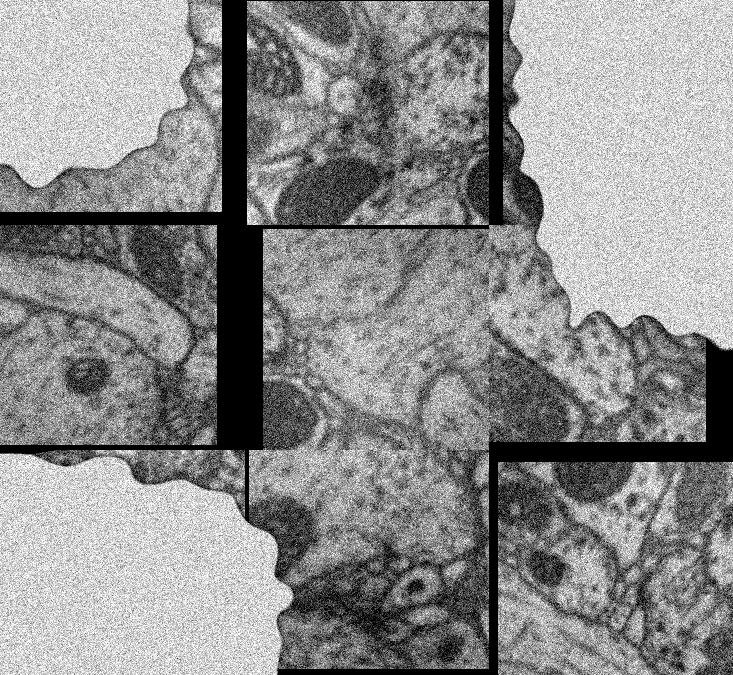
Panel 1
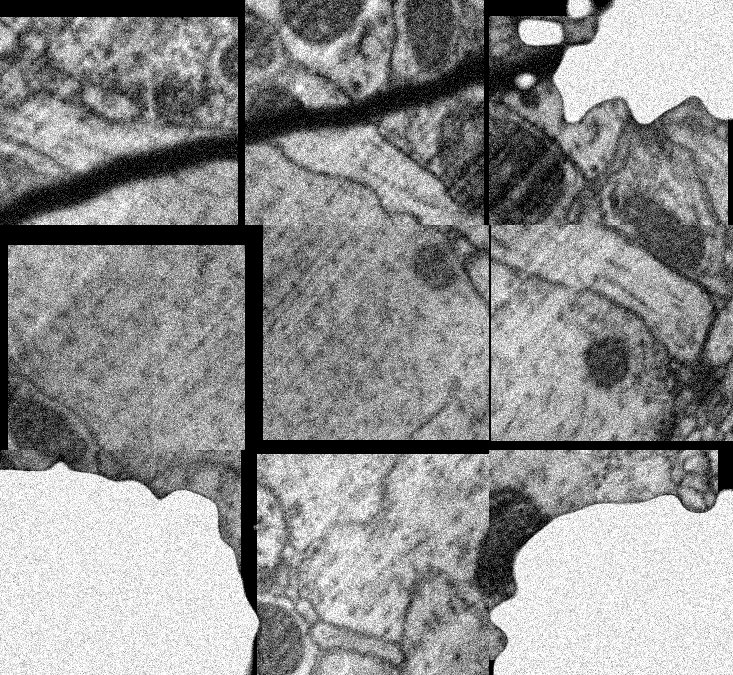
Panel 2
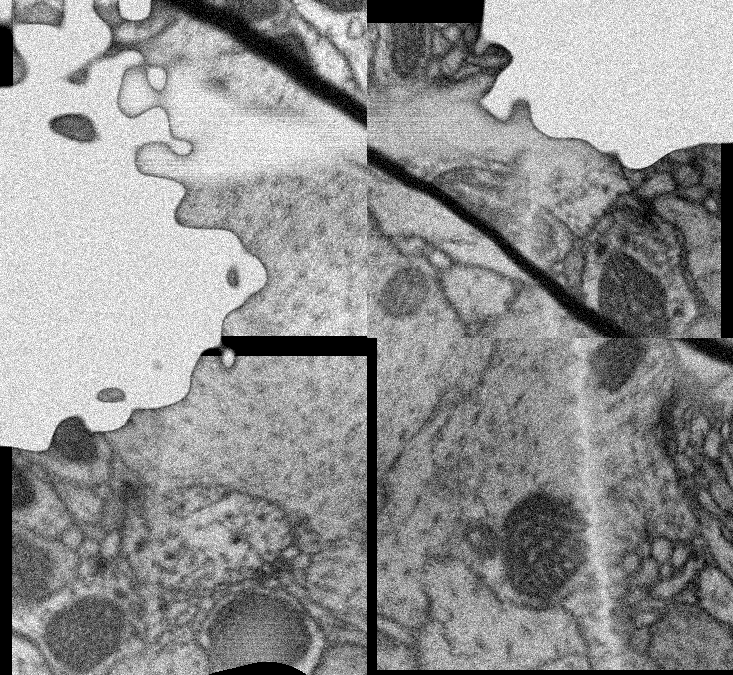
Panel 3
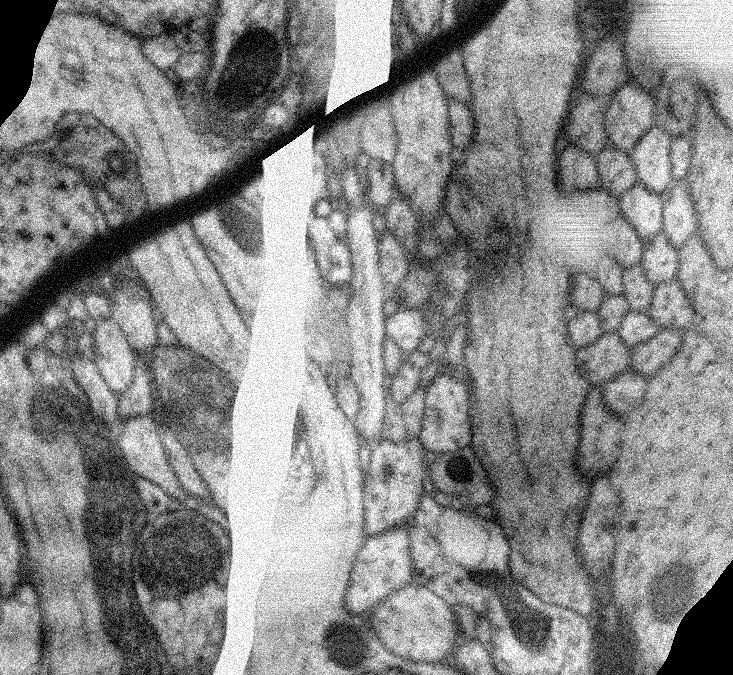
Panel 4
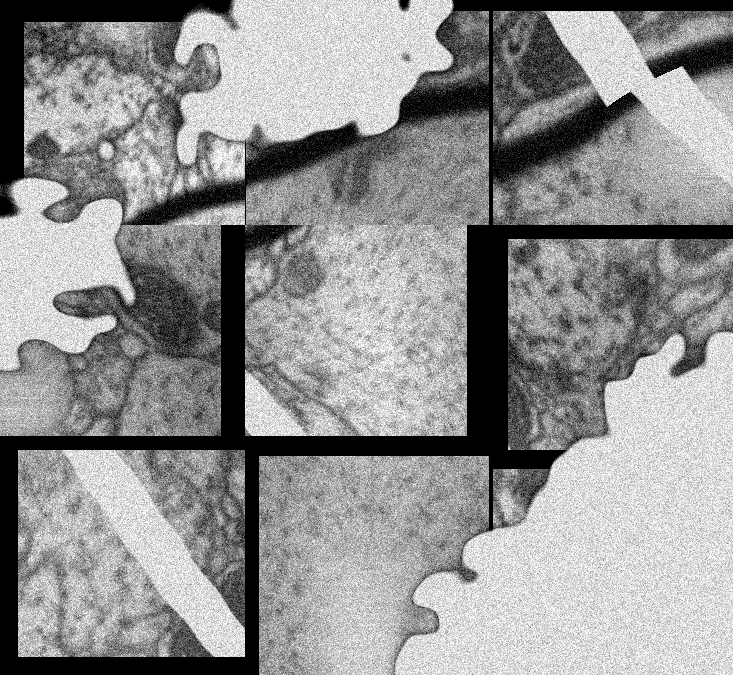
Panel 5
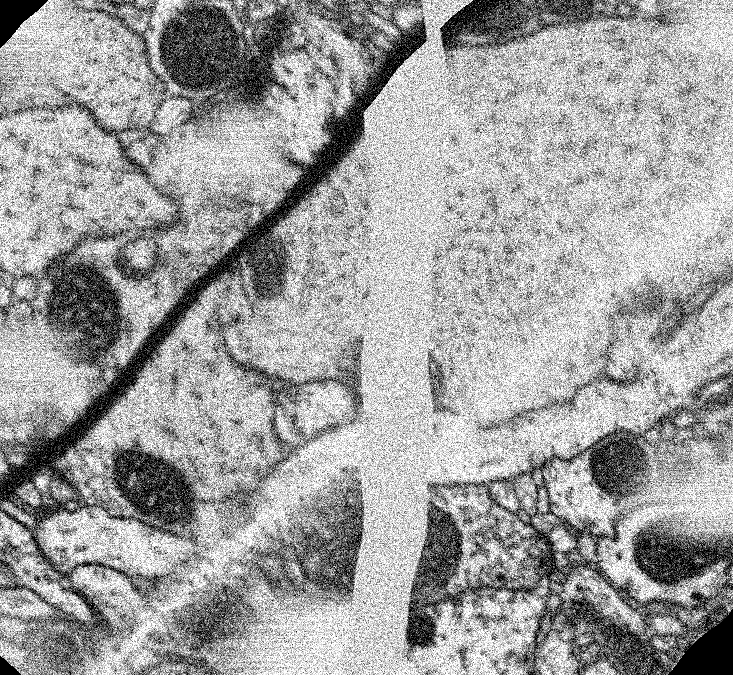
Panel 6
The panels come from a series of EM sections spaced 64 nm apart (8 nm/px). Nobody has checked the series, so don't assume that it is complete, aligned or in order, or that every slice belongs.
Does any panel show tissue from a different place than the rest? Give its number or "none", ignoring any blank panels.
4

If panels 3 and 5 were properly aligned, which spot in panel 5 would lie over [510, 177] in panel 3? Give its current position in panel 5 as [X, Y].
[54, 168]

